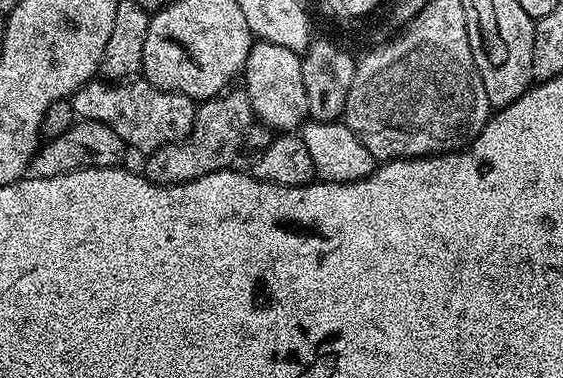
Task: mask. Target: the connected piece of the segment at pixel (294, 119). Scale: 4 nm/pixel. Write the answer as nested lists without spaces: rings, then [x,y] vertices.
[[[256,40],[250,48],[242,82],[248,85],[246,93],[252,105],[253,115],[273,132],[299,131],[308,118],[300,59],[301,55],[290,52],[290,48],[282,48],[282,44]]]

